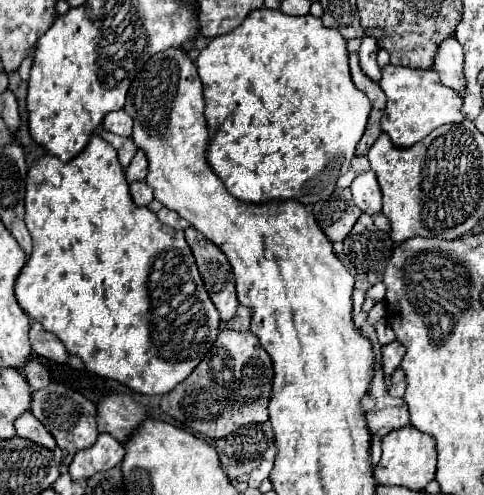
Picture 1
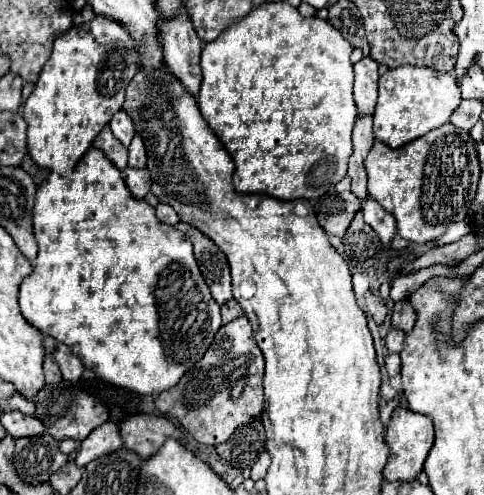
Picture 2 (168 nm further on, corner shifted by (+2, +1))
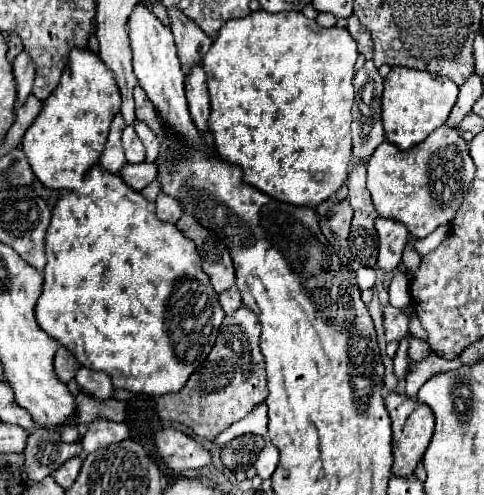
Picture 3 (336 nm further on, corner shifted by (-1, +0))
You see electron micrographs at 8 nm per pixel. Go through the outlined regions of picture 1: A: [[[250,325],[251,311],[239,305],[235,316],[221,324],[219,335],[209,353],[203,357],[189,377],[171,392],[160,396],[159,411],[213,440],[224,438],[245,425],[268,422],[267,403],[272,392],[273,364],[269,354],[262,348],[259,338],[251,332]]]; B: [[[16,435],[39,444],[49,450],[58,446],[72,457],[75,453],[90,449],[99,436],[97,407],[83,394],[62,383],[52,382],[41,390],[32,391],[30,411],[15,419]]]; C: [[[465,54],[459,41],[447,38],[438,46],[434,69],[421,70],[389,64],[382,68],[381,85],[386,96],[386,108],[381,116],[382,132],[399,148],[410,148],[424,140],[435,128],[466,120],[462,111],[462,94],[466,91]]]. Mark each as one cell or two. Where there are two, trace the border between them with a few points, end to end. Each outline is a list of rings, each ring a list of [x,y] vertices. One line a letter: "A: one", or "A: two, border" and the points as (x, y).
A: two, border (221, 328), (235, 329), (249, 330)
B: two, border (29, 411), (50, 434), (56, 445)
C: two, border (434, 68), (444, 85), (461, 94)

